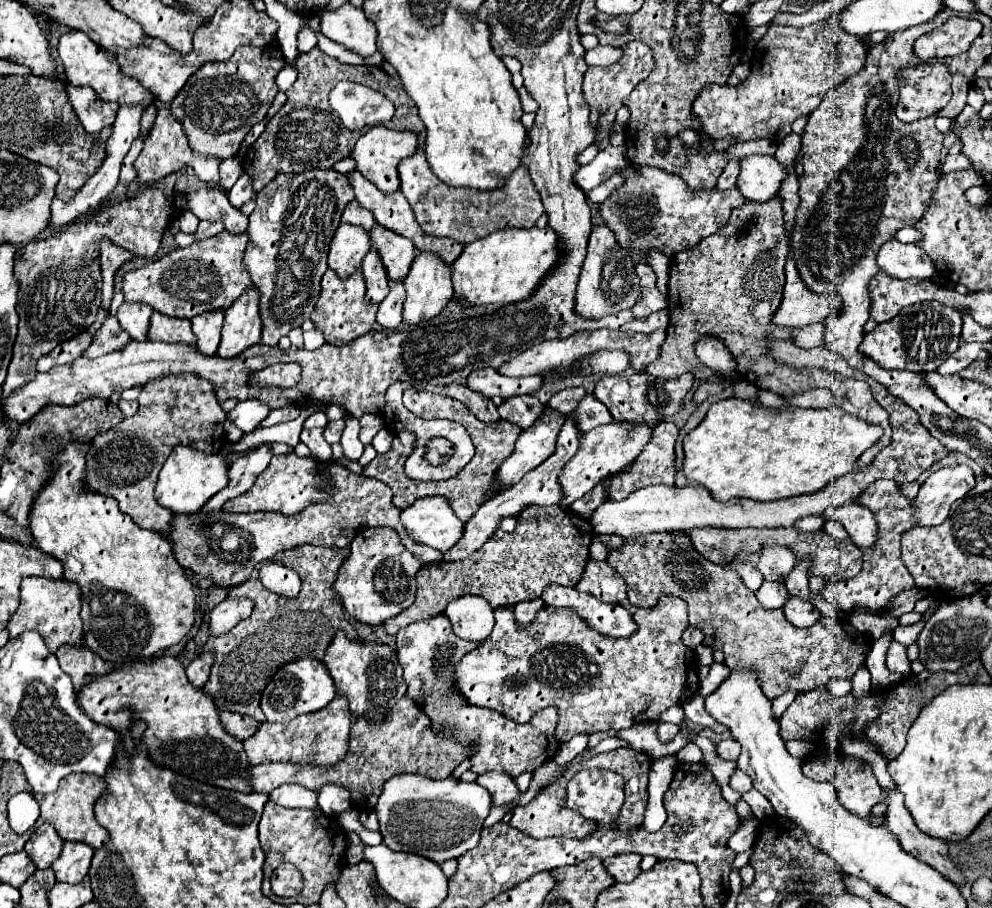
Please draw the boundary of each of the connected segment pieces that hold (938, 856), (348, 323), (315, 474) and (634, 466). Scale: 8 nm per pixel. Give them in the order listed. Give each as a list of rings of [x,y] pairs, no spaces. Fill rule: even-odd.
[[[884,790],[884,800],[882,800],[888,810],[884,816],[884,824],[892,834],[896,834],[900,846],[908,850],[912,856],[920,858],[920,862],[926,862],[946,878],[950,878],[956,884],[962,884],[964,878],[960,878],[960,872],[948,858],[948,844],[940,838],[932,838],[924,834],[920,828],[916,828],[916,822],[912,814],[908,814],[904,806],[904,798],[900,790]]]
[[[330,268],[324,272],[320,298],[316,302],[314,312],[310,314],[310,320],[314,322],[316,330],[320,330],[324,334],[328,344],[344,346],[344,344],[352,342],[354,338],[358,338],[358,336],[366,334],[368,330],[372,330],[372,326],[376,322],[378,306],[368,306],[364,302],[364,292],[366,292],[366,288],[364,288],[362,272],[356,272],[356,274],[352,274],[346,280],[338,278]]]
[[[294,452],[284,454],[284,456],[274,456],[268,464],[268,468],[258,474],[254,486],[246,492],[240,494],[238,498],[232,498],[224,504],[224,512],[282,512],[282,514],[296,514],[304,510],[310,504],[316,502],[326,502],[332,498],[330,490],[322,490],[322,484],[328,478],[318,472],[316,460],[310,458],[300,458]]]
[[[658,422],[654,432],[652,432],[652,440],[646,444],[644,452],[628,466],[628,470],[622,470],[618,474],[614,474],[610,478],[610,486],[608,486],[608,498],[610,500],[624,500],[628,498],[632,492],[636,492],[638,488],[644,486],[652,486],[652,484],[674,484],[674,442],[678,436],[678,428],[674,422]]]

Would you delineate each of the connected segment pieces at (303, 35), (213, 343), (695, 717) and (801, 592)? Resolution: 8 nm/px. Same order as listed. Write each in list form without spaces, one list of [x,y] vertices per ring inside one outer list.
[[[302,28],[302,32],[298,34],[298,52],[308,52],[316,46],[316,36],[310,28]]]
[[[210,310],[192,318],[194,334],[198,338],[196,346],[202,354],[216,354],[220,342],[220,330],[224,322],[224,310]]]
[[[694,694],[688,702],[682,704],[686,718],[690,722],[696,722],[698,726],[710,728],[714,732],[726,732],[726,728],[708,714],[704,705],[704,698],[700,694]]]
[[[804,558],[804,562],[798,562],[794,570],[786,578],[786,588],[790,594],[796,594],[804,600],[810,600],[810,590],[808,590],[808,568],[810,568],[810,558]]]

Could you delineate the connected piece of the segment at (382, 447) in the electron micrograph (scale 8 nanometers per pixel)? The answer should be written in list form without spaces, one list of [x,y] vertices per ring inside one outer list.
[[[384,428],[384,430],[380,430],[380,432],[374,436],[372,446],[376,448],[378,454],[382,454],[382,452],[386,452],[386,450],[392,446],[392,438],[394,438],[394,432],[390,432],[388,428]]]

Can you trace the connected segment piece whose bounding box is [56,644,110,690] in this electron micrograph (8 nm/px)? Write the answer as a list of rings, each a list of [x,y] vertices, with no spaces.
[[[60,646],[56,650],[56,658],[60,662],[60,668],[64,668],[66,674],[70,674],[72,682],[74,682],[74,688],[80,690],[88,680],[86,676],[88,674],[106,674],[110,668],[106,668],[104,660],[96,654],[92,654],[88,648],[84,646]]]

